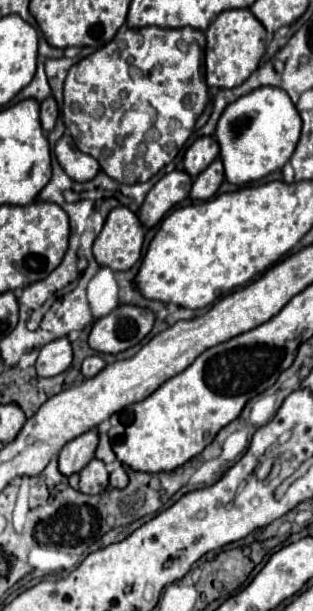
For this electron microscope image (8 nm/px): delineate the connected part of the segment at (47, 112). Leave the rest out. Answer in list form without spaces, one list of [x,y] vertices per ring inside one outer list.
[[[48,96],[46,100],[42,100],[40,104],[40,122],[42,122],[42,128],[46,132],[50,132],[54,128],[54,122],[58,118],[58,106],[56,106],[56,100],[54,96]]]

